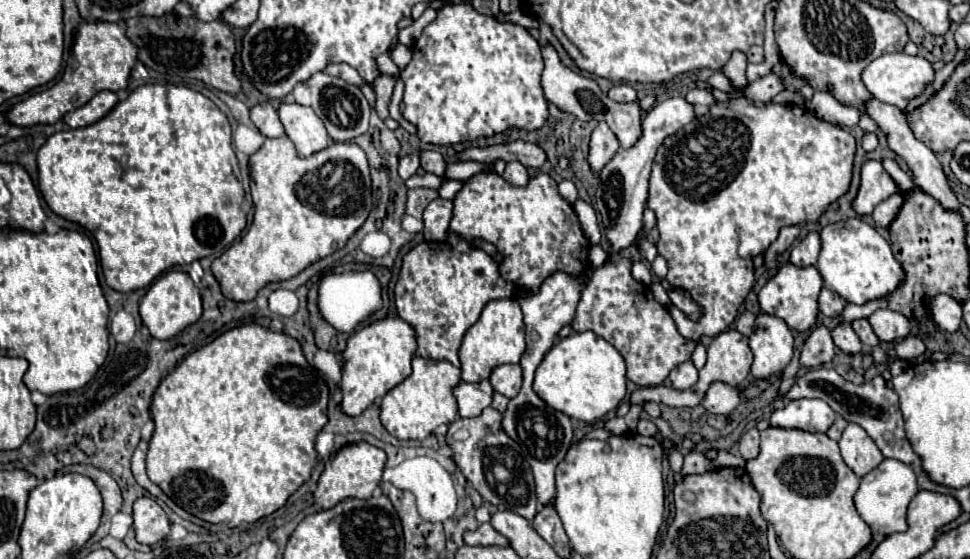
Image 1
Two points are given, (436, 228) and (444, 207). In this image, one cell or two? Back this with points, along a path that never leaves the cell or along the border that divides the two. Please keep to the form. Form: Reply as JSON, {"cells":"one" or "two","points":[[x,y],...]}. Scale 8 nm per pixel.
{"cells":"one","points":[[446,219]]}

